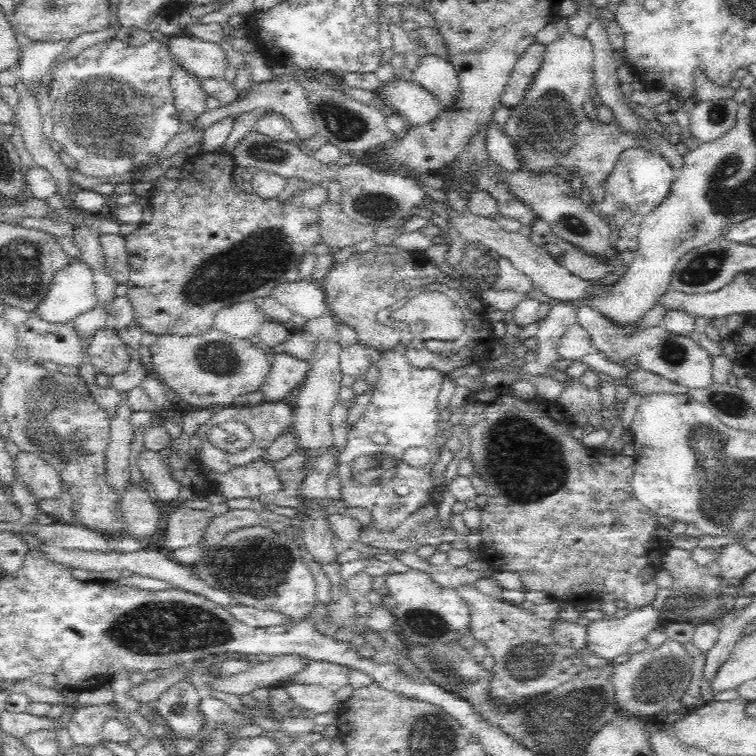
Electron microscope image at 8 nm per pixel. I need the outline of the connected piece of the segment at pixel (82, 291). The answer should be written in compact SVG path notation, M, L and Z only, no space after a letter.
M70 257L54 275L49 292L35 314L48 322L74 321L77 314L97 304L92 279L88 263L82 257Z

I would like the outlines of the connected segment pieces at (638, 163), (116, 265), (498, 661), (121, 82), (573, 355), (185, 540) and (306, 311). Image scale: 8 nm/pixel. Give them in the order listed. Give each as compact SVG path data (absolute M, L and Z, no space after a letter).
M637 144L628 146L626 150L616 156L616 164L604 182L603 197L597 204L596 211L602 217L612 216L615 219L617 240L614 242L616 250L638 250L638 236L640 226L648 214L655 212L664 204L668 194L672 192L676 171L658 153L645 150Z
M116 234L99 235L99 243L112 276L119 284L126 283L130 270L126 238Z
M477 587L458 588L460 595L468 601L471 613L472 640L483 644L487 654L493 660L491 677L485 684L485 697L491 708L499 712L512 712L522 708L526 702L532 702L538 696L544 696L558 686L574 680L586 670L584 657L575 648L560 645L556 639L559 623L572 623L588 626L591 621L583 616L578 618L540 618L502 598L493 598L478 590Z
M109 39L92 44L80 50L74 58L54 66L53 78L46 86L52 104L46 130L49 138L56 140L64 152L78 161L78 172L118 180L121 174L134 170L154 154L159 154L181 132L182 115L170 88L172 59L169 46L154 39L140 47Z
M576 322L572 323L564 334L561 334L557 345L559 355L566 364L596 352L588 331Z
M178 507L169 516L166 541L163 551L173 552L190 547L202 541L212 522L216 521L216 512L196 510L196 508Z
M313 280L285 283L277 287L272 296L276 296L292 314L308 321L330 314L323 288Z

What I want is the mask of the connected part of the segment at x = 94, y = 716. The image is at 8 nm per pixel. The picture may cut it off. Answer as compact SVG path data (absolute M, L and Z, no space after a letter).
M76 705L72 712L71 722L66 726L72 745L94 747L99 744L105 737L102 732L102 721L108 715L116 715L126 723L126 726L131 725L121 712L113 712L105 705Z

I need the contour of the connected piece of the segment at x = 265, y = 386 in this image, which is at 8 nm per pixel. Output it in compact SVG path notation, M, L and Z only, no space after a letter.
M286 351L273 353L271 355L271 369L269 370L269 375L259 388L264 395L263 402L271 403L284 400L294 388L298 388L298 386L302 384L309 368L309 361L298 359L286 353Z

